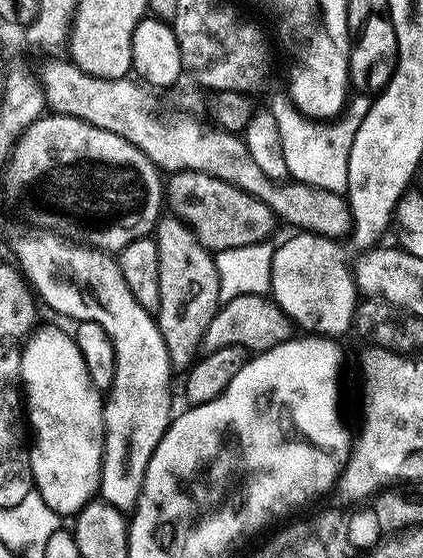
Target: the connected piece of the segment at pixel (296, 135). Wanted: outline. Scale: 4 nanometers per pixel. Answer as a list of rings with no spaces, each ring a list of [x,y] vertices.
[[[354,97],[344,113],[330,122],[310,120],[292,104],[274,105],[272,112],[279,124],[279,136],[283,140],[283,157],[287,159],[289,178],[295,182],[311,184],[315,188],[345,194],[348,188],[348,157],[352,141],[359,131],[360,122],[367,116],[370,103],[368,97]]]

